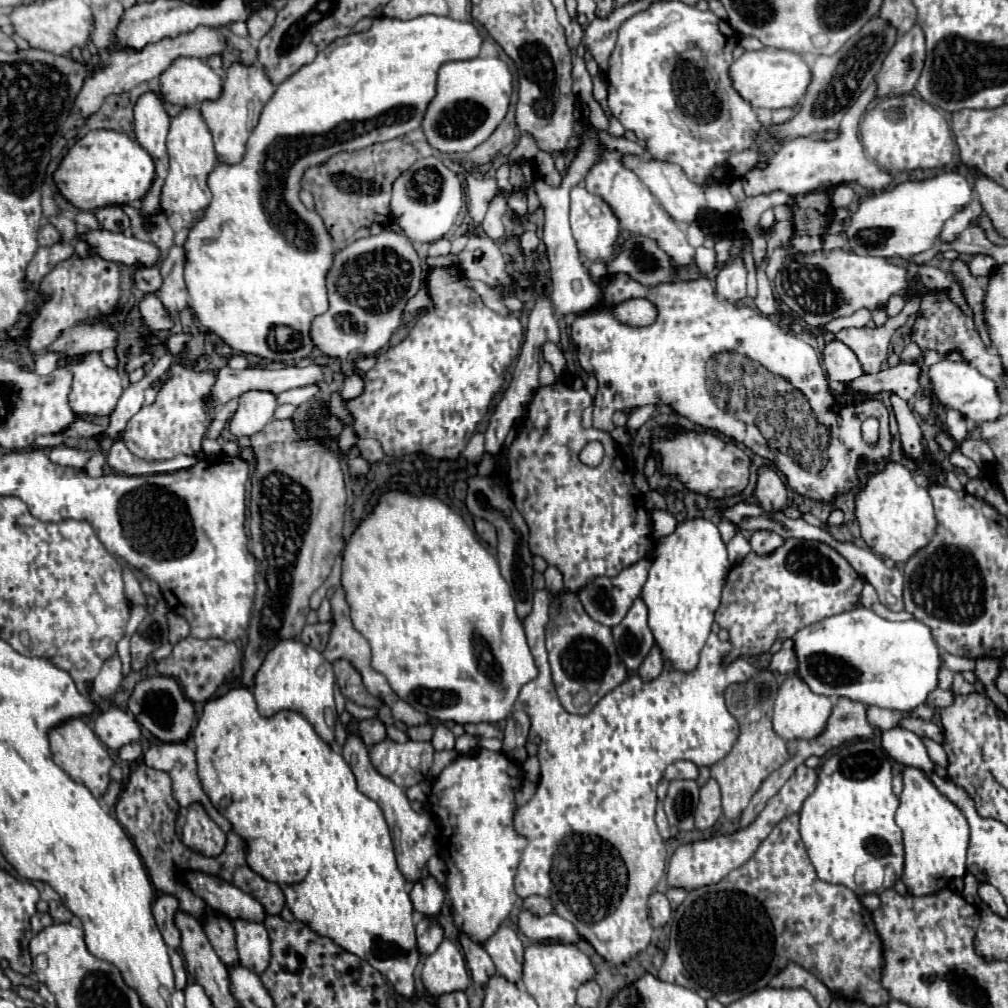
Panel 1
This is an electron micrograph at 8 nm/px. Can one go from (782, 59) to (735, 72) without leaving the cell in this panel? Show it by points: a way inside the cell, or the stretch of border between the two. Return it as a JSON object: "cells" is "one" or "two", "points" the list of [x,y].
{"cells":"one","points":[[764,61]]}

